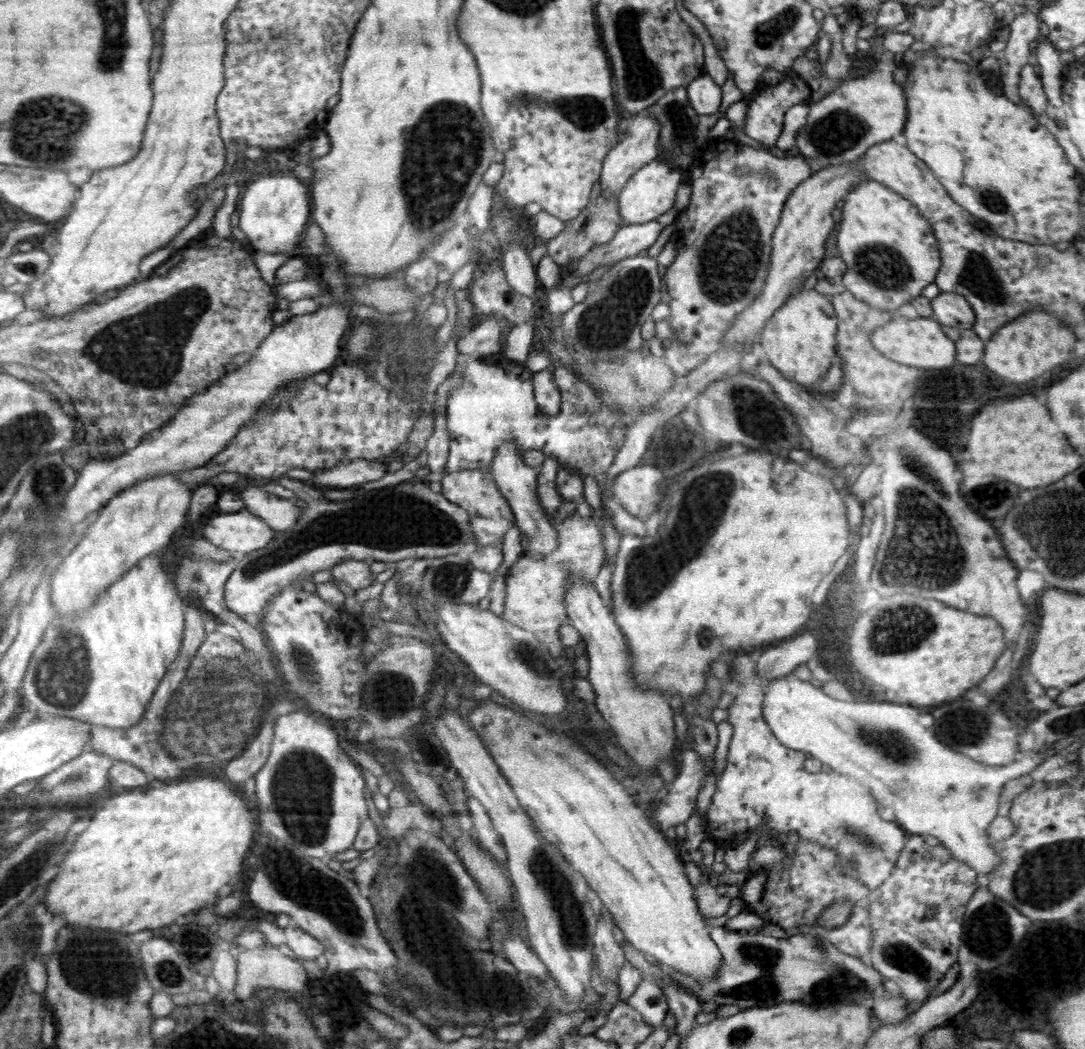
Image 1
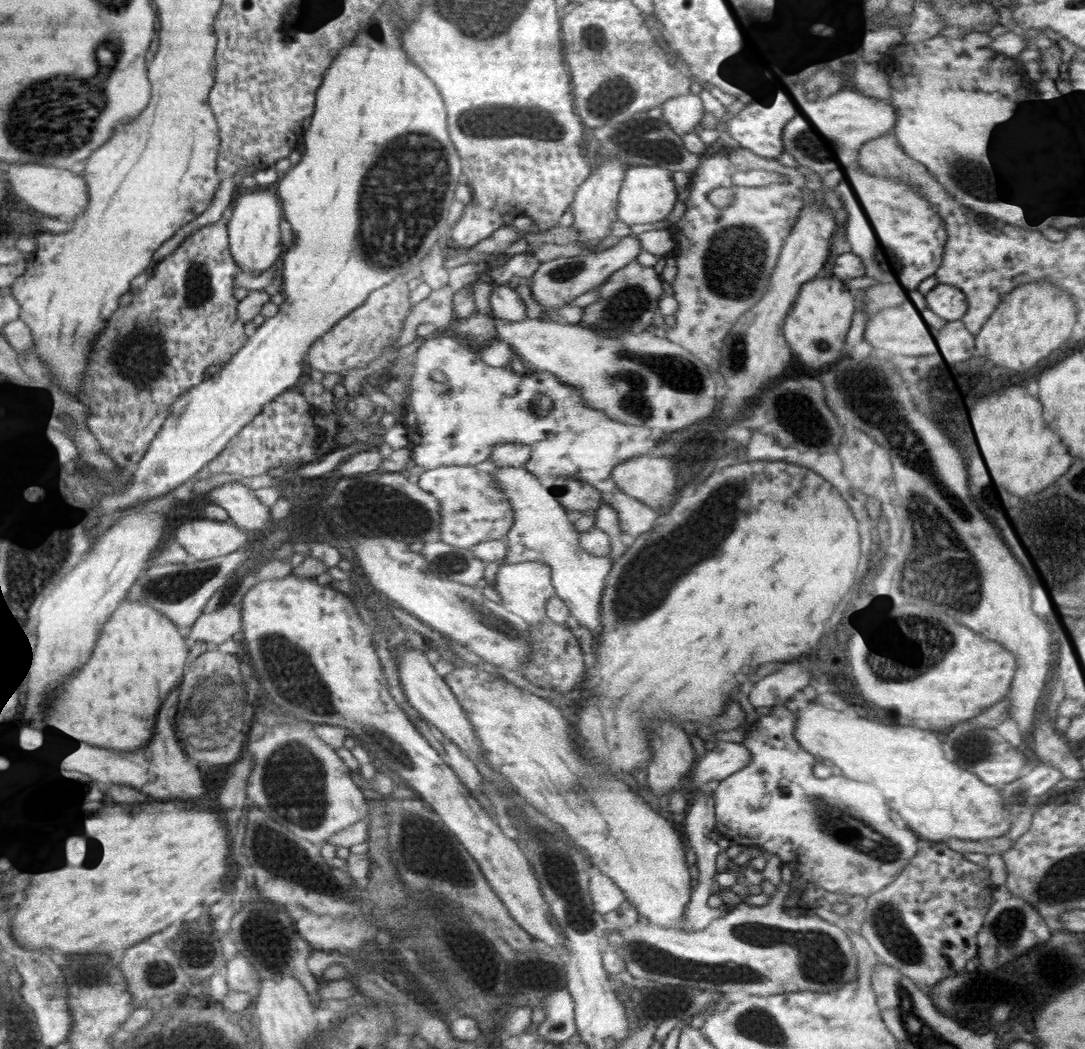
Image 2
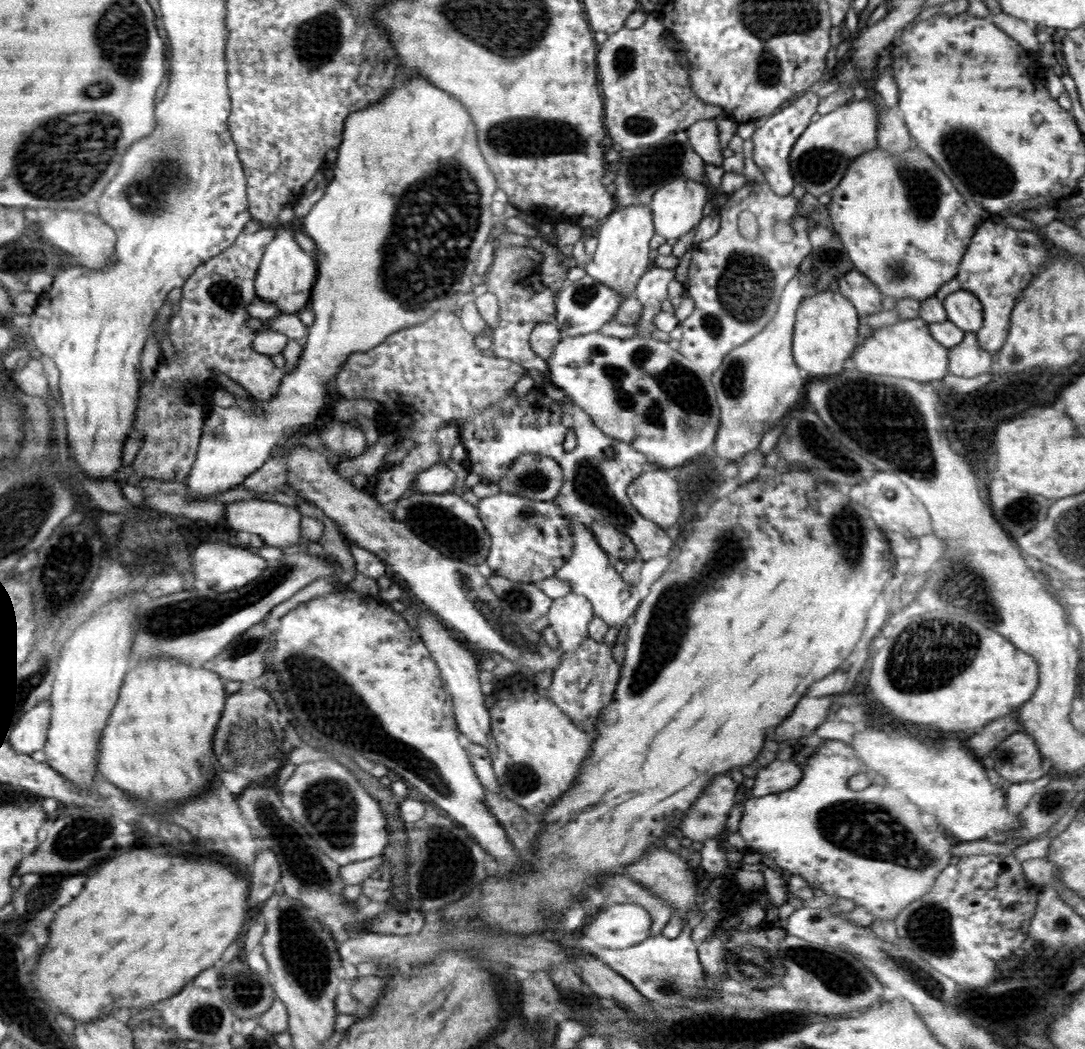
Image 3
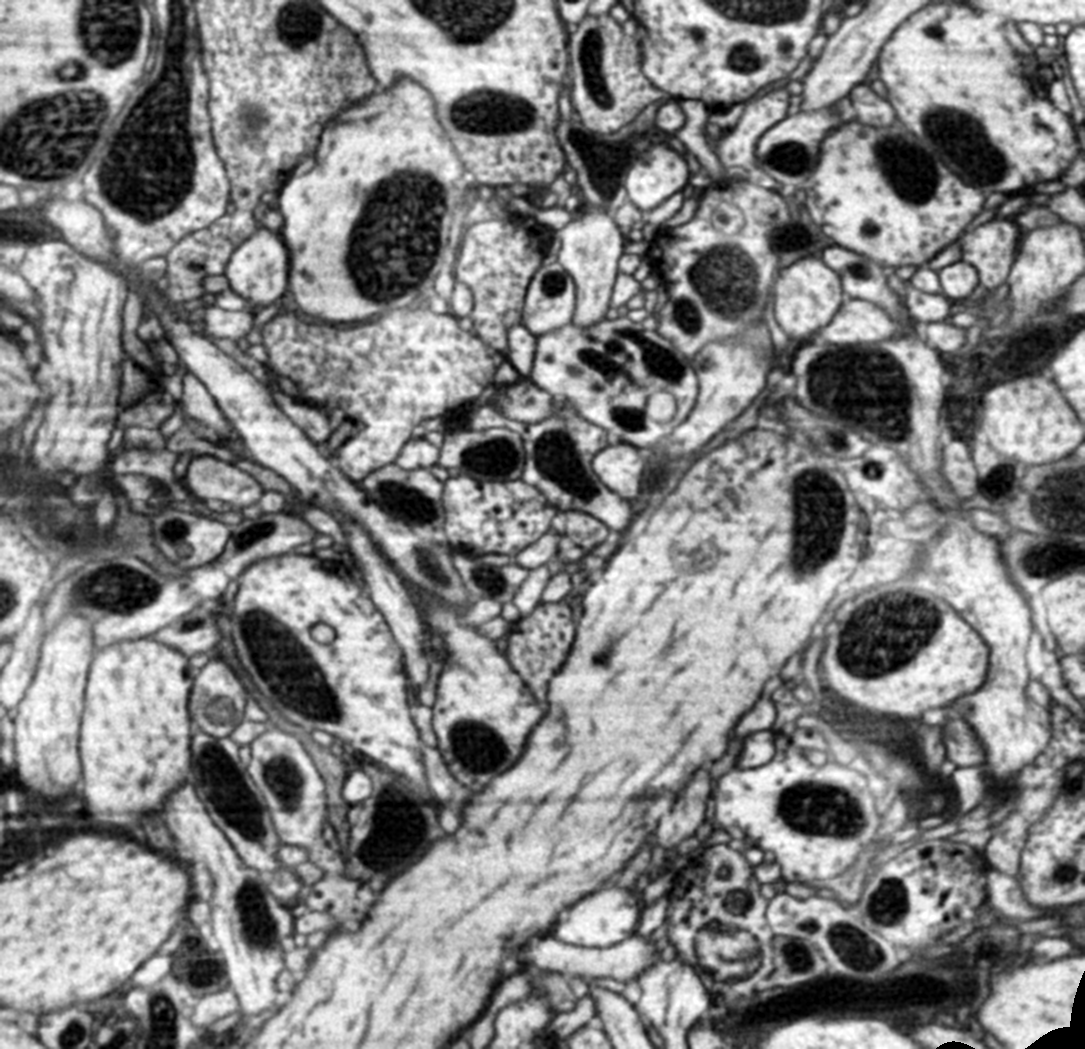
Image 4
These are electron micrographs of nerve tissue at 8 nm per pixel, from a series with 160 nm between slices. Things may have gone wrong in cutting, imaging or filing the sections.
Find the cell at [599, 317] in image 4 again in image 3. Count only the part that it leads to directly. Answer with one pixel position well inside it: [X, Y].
[622, 257]

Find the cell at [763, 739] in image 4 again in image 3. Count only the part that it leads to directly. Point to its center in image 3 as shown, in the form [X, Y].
[780, 776]

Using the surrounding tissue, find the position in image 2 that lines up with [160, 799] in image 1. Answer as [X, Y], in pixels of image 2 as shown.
[154, 805]

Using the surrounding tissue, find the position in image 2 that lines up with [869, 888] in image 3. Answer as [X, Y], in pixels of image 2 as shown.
[833, 872]

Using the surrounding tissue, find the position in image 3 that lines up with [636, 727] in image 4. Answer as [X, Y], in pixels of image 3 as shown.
[671, 751]

